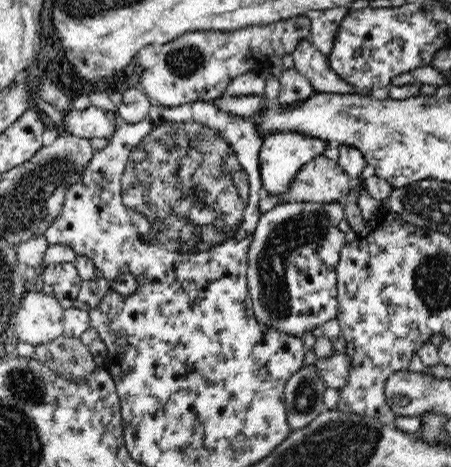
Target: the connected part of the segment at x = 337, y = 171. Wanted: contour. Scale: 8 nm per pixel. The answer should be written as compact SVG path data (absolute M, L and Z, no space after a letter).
M324 155L316 156L295 174L287 193L281 197L263 195L259 202L260 216L280 203L338 201L350 192L350 182L351 178L337 162Z

